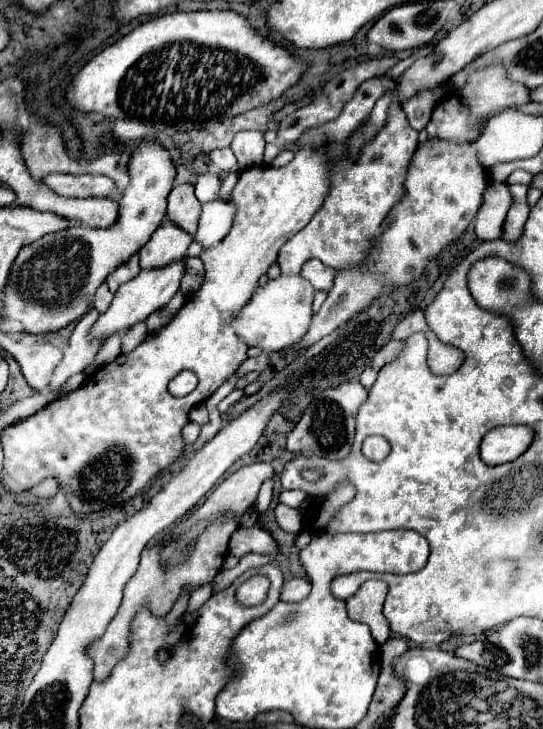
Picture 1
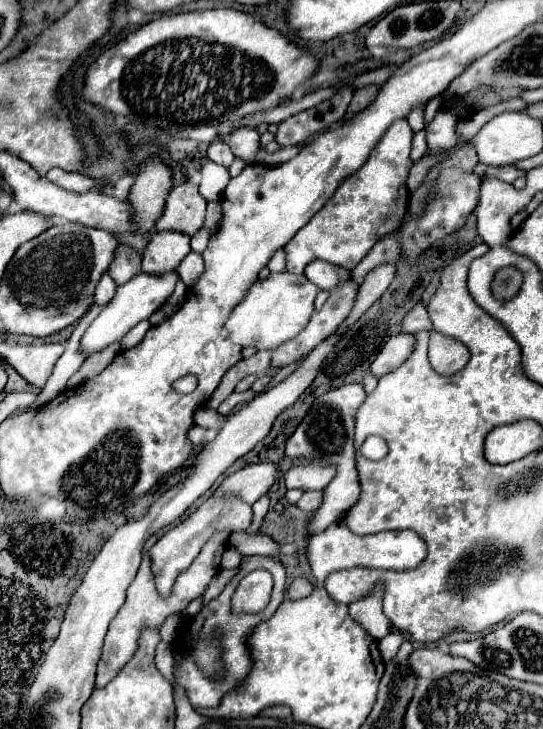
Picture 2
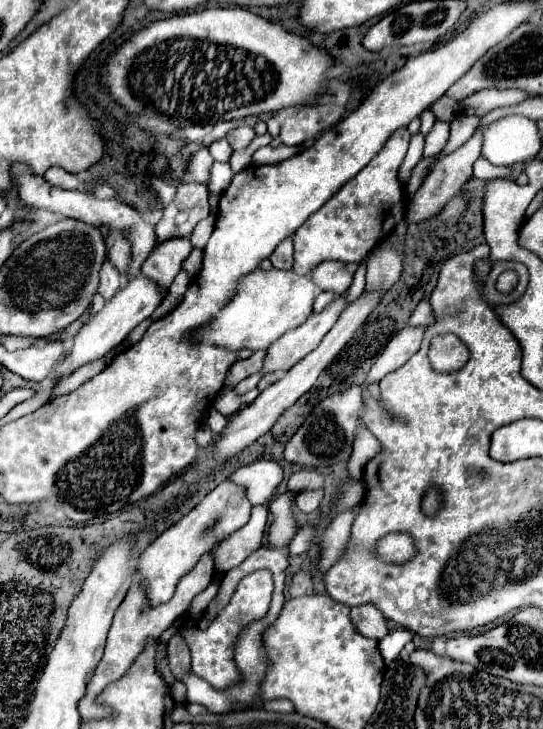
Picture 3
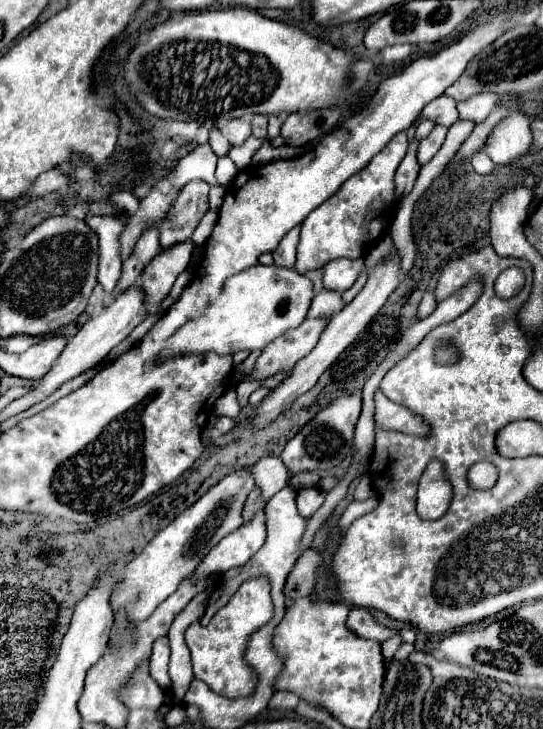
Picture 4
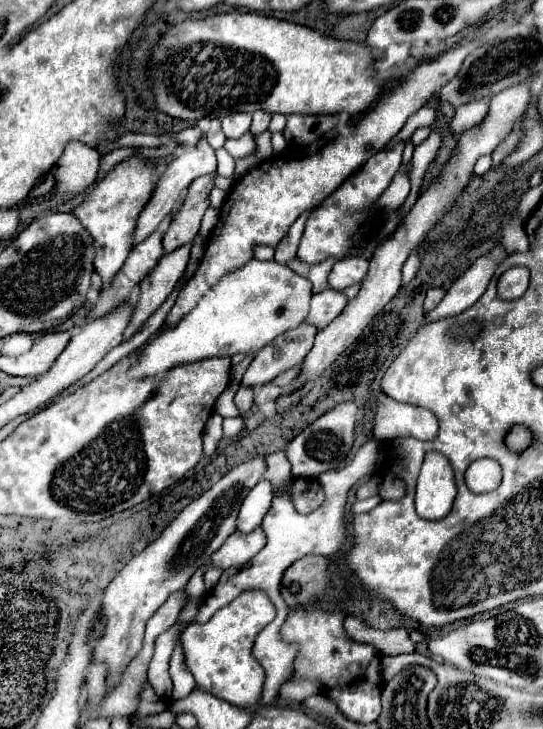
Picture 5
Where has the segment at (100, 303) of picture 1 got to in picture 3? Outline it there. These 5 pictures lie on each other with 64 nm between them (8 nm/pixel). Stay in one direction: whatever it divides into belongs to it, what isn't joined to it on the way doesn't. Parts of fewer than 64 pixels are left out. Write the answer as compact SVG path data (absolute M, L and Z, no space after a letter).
M106 258L104 264L102 264L102 270L100 270L100 286L98 286L98 292L106 300L110 300L120 286L122 286L122 276L120 276L120 272L116 272L114 264L110 264L110 260Z

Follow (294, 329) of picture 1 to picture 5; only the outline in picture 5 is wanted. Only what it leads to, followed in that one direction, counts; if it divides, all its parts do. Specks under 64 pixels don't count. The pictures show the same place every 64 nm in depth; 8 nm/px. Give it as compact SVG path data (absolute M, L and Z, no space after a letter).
M252 258L232 274L222 276L218 284L204 294L200 304L196 304L188 316L182 316L176 326L164 328L154 340L150 340L134 356L124 376L128 380L142 380L172 370L174 366L200 362L204 358L258 352L282 332L304 322L310 298L312 284L304 276L298 276L286 264L276 260L260 262Z

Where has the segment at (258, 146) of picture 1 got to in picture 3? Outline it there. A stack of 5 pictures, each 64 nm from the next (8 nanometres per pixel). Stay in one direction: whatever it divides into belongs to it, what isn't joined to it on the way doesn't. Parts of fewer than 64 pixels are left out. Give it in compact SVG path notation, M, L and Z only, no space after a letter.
M238 126L238 128L234 128L234 130L230 130L228 134L226 134L226 140L228 140L228 144L234 148L234 150L242 150L242 148L246 148L248 144L250 144L250 140L254 138L256 134L254 134L254 130L250 128L250 126Z

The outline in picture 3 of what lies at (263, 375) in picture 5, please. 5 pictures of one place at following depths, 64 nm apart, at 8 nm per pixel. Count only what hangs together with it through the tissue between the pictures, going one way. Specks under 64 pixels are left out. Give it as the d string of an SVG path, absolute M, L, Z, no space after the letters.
M340 296L324 312L312 314L300 328L286 332L280 340L276 340L276 344L272 344L272 348L266 350L262 372L276 372L276 370L286 372L306 354L310 354L320 344L328 328L334 326L346 304L348 302L344 300L344 296Z

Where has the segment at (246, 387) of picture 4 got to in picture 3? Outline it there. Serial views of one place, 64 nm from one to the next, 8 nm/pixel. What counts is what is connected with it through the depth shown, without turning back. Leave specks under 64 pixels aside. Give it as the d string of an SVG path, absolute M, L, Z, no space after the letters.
M254 374L254 376L248 376L248 378L244 378L234 390L238 392L238 394L246 394L246 392L250 392L250 390L254 390L256 386L258 386L258 380L260 380L262 376L260 374Z

